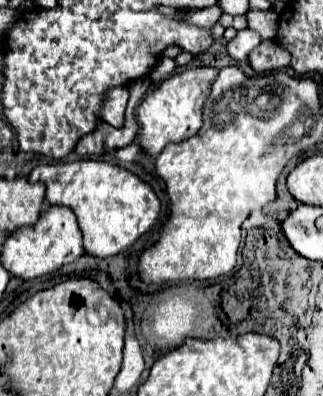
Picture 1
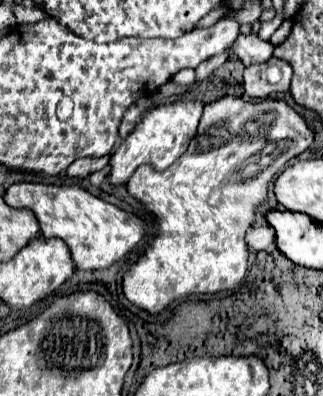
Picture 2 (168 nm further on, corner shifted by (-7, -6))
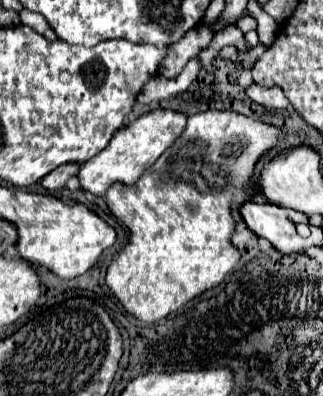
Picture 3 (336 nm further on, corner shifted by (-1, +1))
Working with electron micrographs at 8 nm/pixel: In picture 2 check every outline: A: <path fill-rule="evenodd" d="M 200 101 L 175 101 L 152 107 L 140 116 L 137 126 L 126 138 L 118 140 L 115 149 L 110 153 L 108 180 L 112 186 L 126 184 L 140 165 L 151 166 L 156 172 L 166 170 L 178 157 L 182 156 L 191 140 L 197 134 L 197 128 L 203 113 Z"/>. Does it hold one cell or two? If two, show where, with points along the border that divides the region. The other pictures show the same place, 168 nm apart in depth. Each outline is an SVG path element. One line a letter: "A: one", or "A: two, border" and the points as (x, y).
A: one

